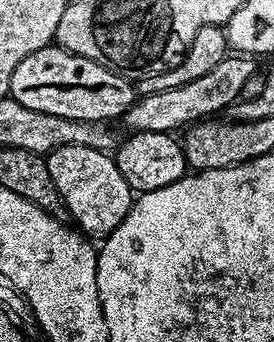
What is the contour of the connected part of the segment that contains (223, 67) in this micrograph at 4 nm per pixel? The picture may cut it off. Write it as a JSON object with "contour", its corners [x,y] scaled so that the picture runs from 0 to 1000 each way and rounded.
{"contour":[[[839,155],[814,178],[799,178],[799,190],[785,190],[785,202],[741,213],[741,225],[712,225],[712,237],[682,237],[682,249],[639,249],[639,260],[595,260],[580,272],[489,287],[449,339],[460,386],[646,389],[646,380],[657,386],[701,363],[803,339],[792,336],[803,325],[832,327],[880,289],[894,240],[942,216],[938,184],[934,170],[905,161]]]}

